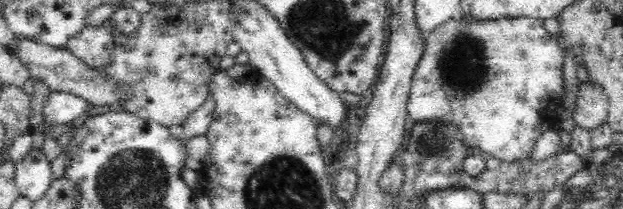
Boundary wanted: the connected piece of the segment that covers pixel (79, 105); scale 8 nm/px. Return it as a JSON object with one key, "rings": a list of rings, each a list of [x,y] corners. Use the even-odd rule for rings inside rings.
{"rings":[[[51,92],[43,108],[43,119],[46,125],[57,125],[80,122],[90,102],[76,94]]]}

